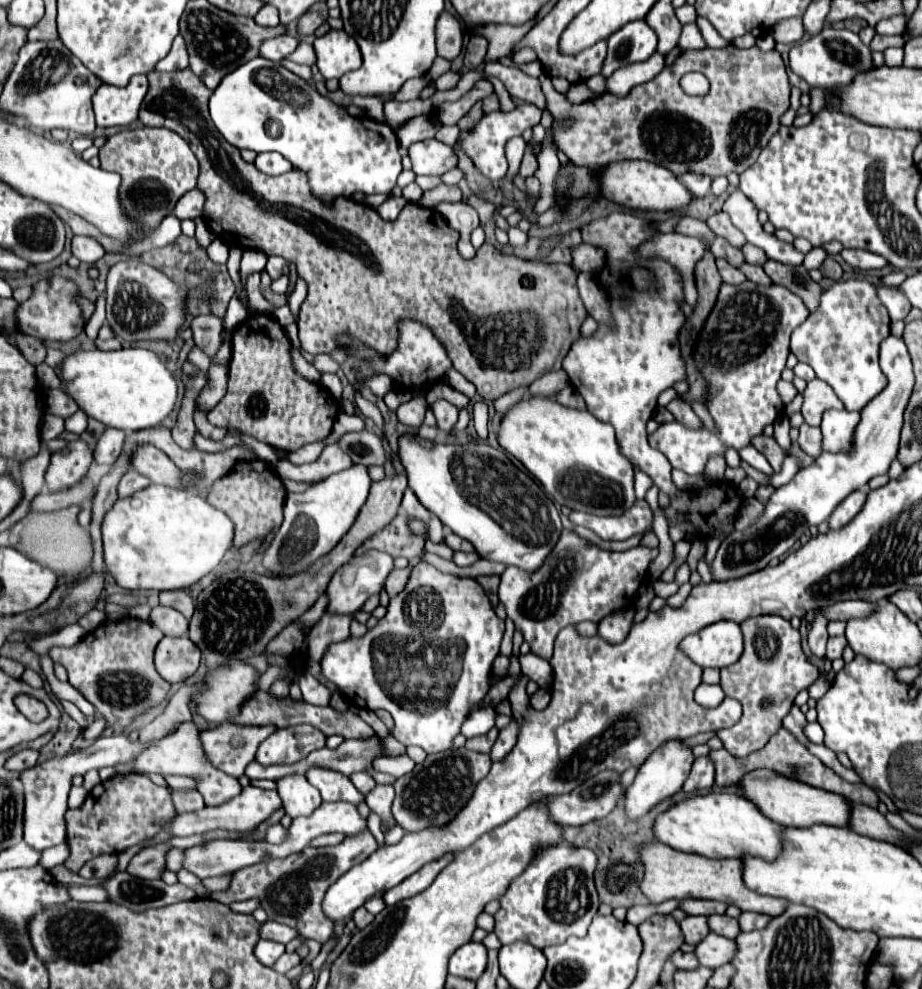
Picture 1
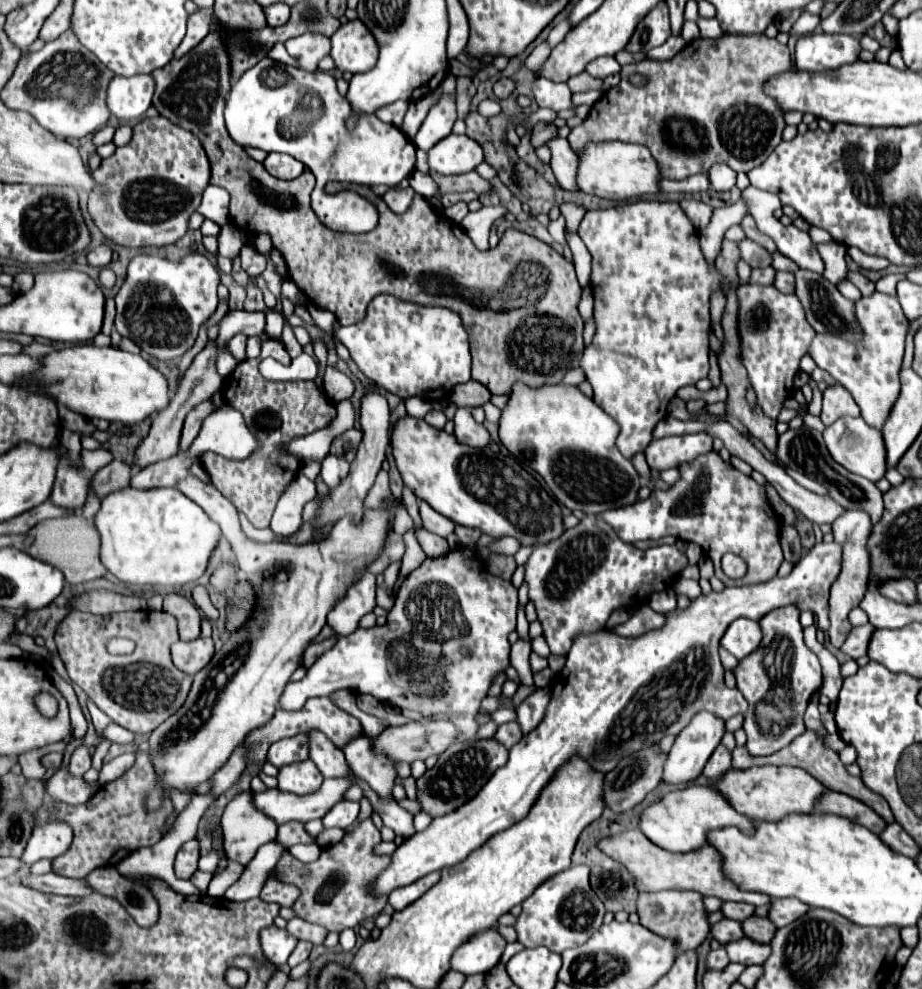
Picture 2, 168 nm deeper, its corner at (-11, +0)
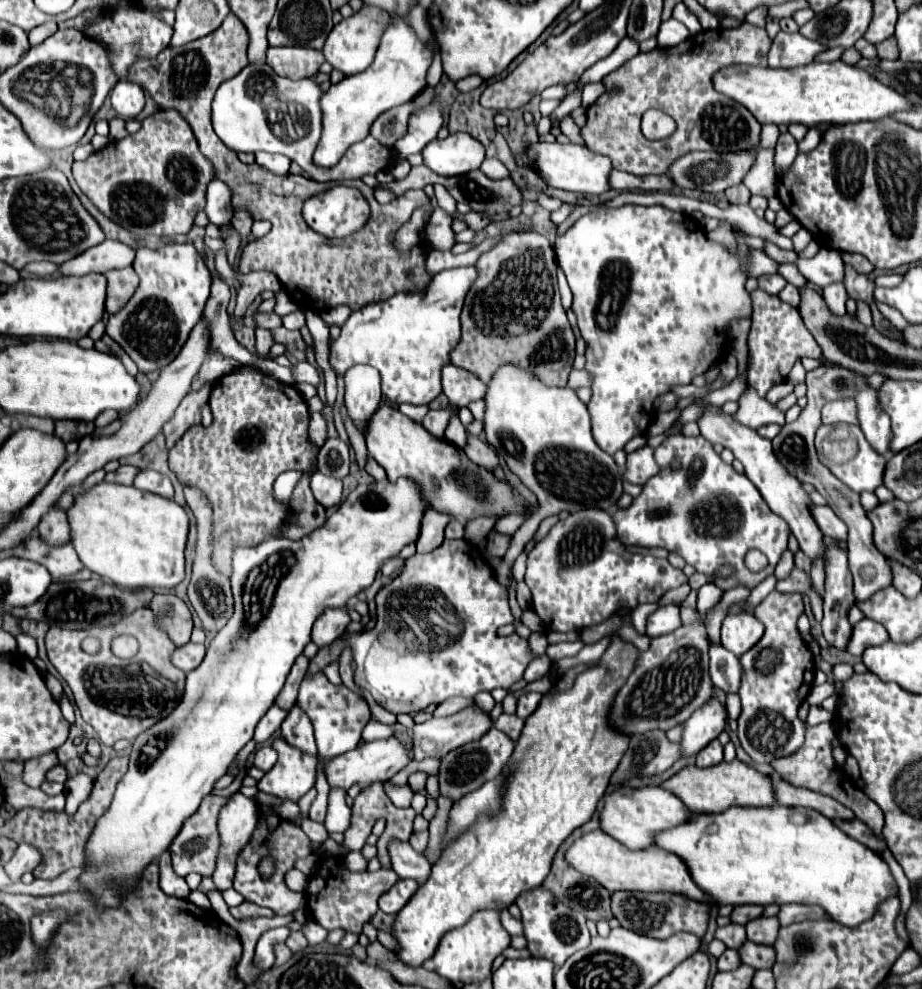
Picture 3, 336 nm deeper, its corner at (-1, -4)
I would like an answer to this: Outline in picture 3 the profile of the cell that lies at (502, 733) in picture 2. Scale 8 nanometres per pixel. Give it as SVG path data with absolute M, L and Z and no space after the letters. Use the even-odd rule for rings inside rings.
M501 714L497 720L495 720L495 728L505 732L511 740L517 740L521 730L523 730L523 720L517 718L517 714Z

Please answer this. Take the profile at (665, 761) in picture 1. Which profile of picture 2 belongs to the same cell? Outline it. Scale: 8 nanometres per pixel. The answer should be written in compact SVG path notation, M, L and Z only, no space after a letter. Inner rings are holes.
M709 712L695 714L695 718L689 722L689 726L683 728L681 734L675 738L675 744L673 744L671 752L667 754L667 760L665 760L665 766L663 766L661 782L683 786L683 784L689 784L691 780L695 780L697 776L701 776L711 752L719 746L723 734L725 734L723 720L719 720L715 714L709 714Z

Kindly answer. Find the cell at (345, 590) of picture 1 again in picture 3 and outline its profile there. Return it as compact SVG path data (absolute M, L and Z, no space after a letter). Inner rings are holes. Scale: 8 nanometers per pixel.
M345 608L325 610L325 614L319 616L315 626L313 626L311 642L317 644L317 648L325 648L325 646L333 644L345 632L349 622L351 622L351 618L349 618Z

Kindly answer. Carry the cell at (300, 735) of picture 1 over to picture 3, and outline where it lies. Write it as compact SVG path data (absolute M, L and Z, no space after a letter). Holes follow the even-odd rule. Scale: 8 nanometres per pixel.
M261 746L261 748L255 752L253 764L255 764L259 770L267 772L267 770L273 768L275 762L277 762L277 752L275 752L271 746Z

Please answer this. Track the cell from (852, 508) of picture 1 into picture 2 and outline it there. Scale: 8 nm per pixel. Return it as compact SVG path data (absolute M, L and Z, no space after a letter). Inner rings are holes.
M845 510L835 522L833 522L833 536L835 536L835 542L843 544L843 568L841 568L841 574L837 578L837 582L831 586L831 598L829 598L829 642L839 648L849 630L851 630L851 624L847 620L847 614L859 606L859 602L863 600L865 592L867 592L867 574L869 574L869 554L867 554L867 548L865 548L865 542L867 542L867 536L871 532L871 518L865 510Z

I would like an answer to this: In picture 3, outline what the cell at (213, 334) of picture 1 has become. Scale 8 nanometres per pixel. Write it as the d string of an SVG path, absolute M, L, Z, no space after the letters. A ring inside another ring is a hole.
M271 312L271 314L259 314L257 316L257 326L259 328L267 328L267 330L275 330L275 328L279 328L283 324L281 324L281 316Z

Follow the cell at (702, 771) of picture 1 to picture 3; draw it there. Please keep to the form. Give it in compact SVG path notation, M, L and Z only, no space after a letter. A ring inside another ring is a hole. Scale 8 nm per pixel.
M713 740L713 742L709 742L709 746L705 746L705 750L701 750L701 752L697 754L695 764L697 764L699 768L707 768L707 766L719 764L721 760L723 760L723 746L721 746L719 740Z

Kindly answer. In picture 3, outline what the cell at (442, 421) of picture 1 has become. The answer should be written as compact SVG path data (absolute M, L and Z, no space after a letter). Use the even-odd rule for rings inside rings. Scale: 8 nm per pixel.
M477 436L469 438L465 454L473 462L477 462L477 466L485 466L487 470L495 470L499 466L499 458L497 458L495 450L487 442L481 442Z

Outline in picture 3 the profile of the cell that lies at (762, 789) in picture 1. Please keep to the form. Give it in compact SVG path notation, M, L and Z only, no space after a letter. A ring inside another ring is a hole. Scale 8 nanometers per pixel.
M741 760L733 762L721 762L717 766L709 768L697 768L695 764L685 766L677 774L673 774L669 780L661 784L661 788L677 794L683 804L689 806L689 810L699 814L717 814L727 810L729 806L771 806L775 804L771 778L763 776L755 768L747 766Z

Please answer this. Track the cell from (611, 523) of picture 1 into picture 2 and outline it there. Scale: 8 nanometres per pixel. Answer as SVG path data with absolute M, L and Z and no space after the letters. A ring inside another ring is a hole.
M709 452L699 456L691 464L683 464L681 468L681 480L671 486L671 490L653 490L647 500L637 500L633 506L625 506L619 510L607 510L607 514L599 514L611 528L615 528L617 536L623 542L637 542L637 540L657 540L661 536L675 536L685 542L697 542L705 554L715 564L715 576L725 586L743 586L743 584L757 584L773 578L783 562L783 552L779 546L779 520L765 496L765 488L759 486L751 476L741 474L731 464L725 464L717 452ZM725 552L733 552L741 556L747 564L747 574L739 580L733 580L723 574L721 570L721 558Z

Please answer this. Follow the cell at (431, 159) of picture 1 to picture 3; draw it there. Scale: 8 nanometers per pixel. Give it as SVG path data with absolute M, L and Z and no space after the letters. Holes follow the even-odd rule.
M455 132L445 140L433 140L423 150L425 166L441 176L457 176L467 174L469 170L477 170L485 160L485 148L481 142L473 140L471 134Z

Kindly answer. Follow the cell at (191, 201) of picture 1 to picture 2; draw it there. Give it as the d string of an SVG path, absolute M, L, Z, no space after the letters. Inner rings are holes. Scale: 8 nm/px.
M207 186L197 212L203 214L205 218L213 220L215 224L223 226L229 220L227 210L229 210L229 194L227 194L227 190L223 190L219 186Z

